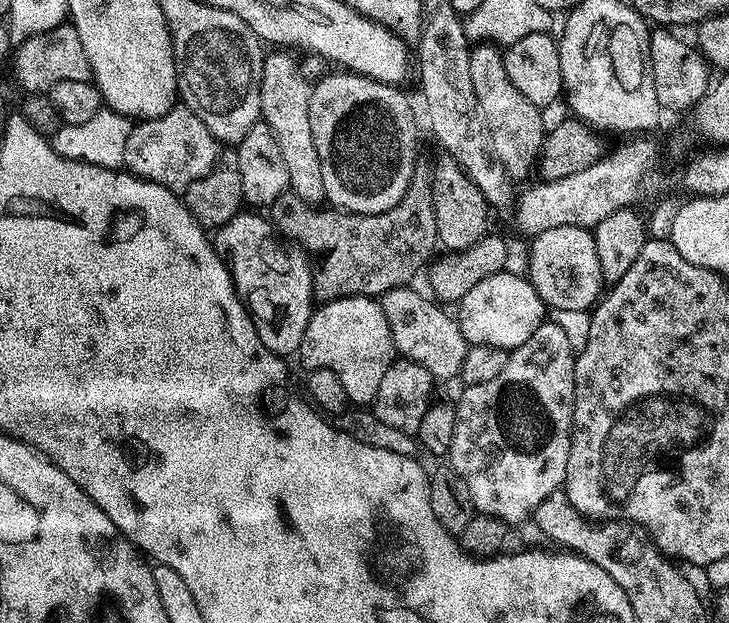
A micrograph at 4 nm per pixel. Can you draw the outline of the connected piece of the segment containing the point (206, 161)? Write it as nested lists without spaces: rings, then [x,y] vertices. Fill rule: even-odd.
[[[183,106],[173,107],[172,111],[167,112],[165,116],[160,116],[157,120],[137,123],[135,127],[139,132],[142,132],[142,150],[140,150],[142,160],[138,162],[138,168],[140,168],[140,164],[144,164],[144,170],[131,168],[130,171],[133,176],[143,176],[145,180],[153,180],[155,184],[161,184],[173,190],[183,190],[199,176],[206,175],[217,163],[216,147],[218,147],[218,141],[216,137],[207,130],[196,132],[196,128],[201,127],[201,122],[188,108]]]

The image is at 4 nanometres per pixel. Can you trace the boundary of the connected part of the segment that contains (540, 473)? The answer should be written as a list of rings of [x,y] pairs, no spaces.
[[[542,322],[522,346],[511,349],[508,354],[506,366],[498,378],[491,382],[467,385],[460,396],[460,401],[455,401],[456,425],[454,426],[454,442],[450,444],[450,450],[446,457],[447,463],[466,482],[466,488],[470,490],[470,498],[474,502],[477,513],[481,516],[493,516],[499,520],[505,520],[510,526],[520,524],[524,519],[535,513],[538,505],[550,494],[561,491],[564,479],[566,478],[566,462],[570,458],[570,446],[572,445],[572,419],[574,418],[574,370],[576,369],[576,356],[570,348],[569,339],[560,326],[551,322]]]

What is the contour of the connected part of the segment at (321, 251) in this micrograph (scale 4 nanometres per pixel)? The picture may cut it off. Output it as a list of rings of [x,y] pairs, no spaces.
[[[286,190],[272,201],[270,219],[283,239],[299,244],[314,257],[312,287],[321,301],[350,295],[379,298],[391,288],[407,285],[412,272],[427,265],[433,259],[432,251],[437,251],[432,205],[427,199],[415,200],[414,196],[403,196],[385,212],[363,216],[343,210],[319,212],[319,207]]]

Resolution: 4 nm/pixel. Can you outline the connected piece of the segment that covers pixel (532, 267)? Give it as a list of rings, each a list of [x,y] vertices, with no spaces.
[[[556,226],[543,231],[531,243],[526,274],[545,307],[589,311],[599,301],[604,288],[595,233],[584,227]]]

